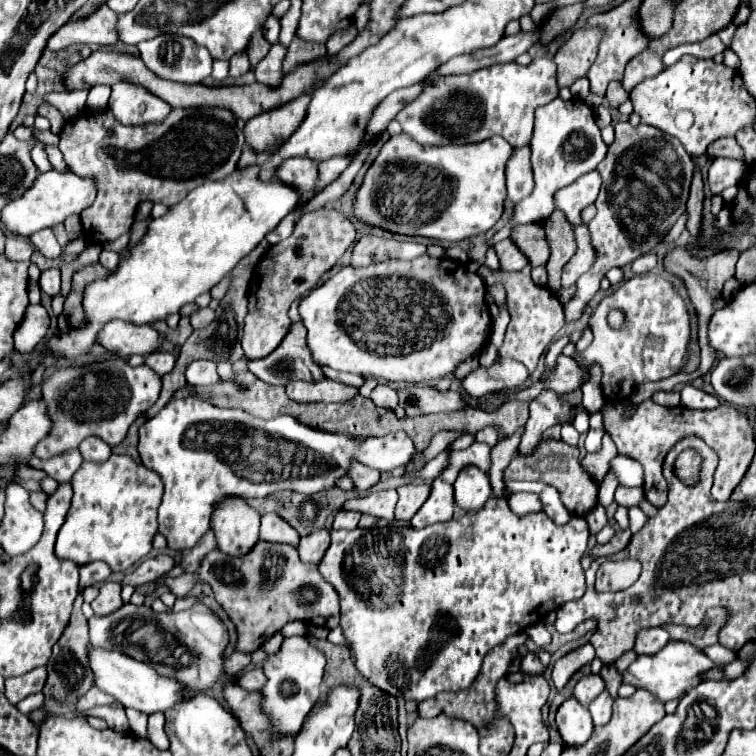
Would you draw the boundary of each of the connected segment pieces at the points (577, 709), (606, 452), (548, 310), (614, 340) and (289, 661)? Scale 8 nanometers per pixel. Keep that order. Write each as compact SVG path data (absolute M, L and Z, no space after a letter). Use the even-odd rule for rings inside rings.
M576 697L566 699L556 711L556 725L566 745L584 745L592 735L592 717Z
M606 433L604 439L602 439L602 451L598 453L588 453L584 459L582 459L582 465L584 465L584 471L588 471L592 475L592 479L596 481L602 481L608 473L608 461L616 455L616 445L612 441L612 437Z
M482 265L478 269L478 277L486 285L500 283L506 289L508 311L510 311L510 317L512 319L508 323L508 329L506 329L506 337L504 337L504 345L500 349L500 355L502 357L516 359L516 361L524 363L528 367L528 371L534 371L540 355L544 353L544 349L552 343L552 339L564 327L564 313L562 313L562 303L558 301L558 297L552 295L548 289L544 289L544 287L540 287L540 285L536 285L532 281L530 269L532 269L532 265L526 265L522 271L506 273L506 271L492 271L490 267Z
M654 273L634 275L626 279L614 293L606 295L590 317L590 329L594 333L592 345L584 353L572 355L582 367L590 369L592 361L602 365L602 391L606 399L620 401L632 393L632 389L646 381L666 379L680 371L686 363L686 345L690 337L690 321L682 297L674 291L672 283ZM620 307L628 315L624 331L614 331L608 321L608 309Z
M288 637L276 655L270 655L264 663L264 673L268 677L262 687L264 703L262 709L274 721L278 733L298 733L304 717L314 707L318 695L322 693L322 673L324 673L324 653L316 649L306 637Z

